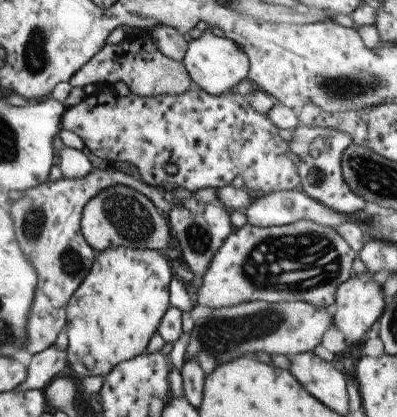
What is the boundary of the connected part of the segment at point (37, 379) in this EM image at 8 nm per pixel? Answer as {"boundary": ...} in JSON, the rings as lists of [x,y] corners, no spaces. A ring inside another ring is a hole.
{"boundary":[[[51,345],[32,355],[31,363],[27,365],[27,379],[17,390],[44,390],[51,379],[57,377],[67,364],[67,349],[61,350],[57,345]]]}

